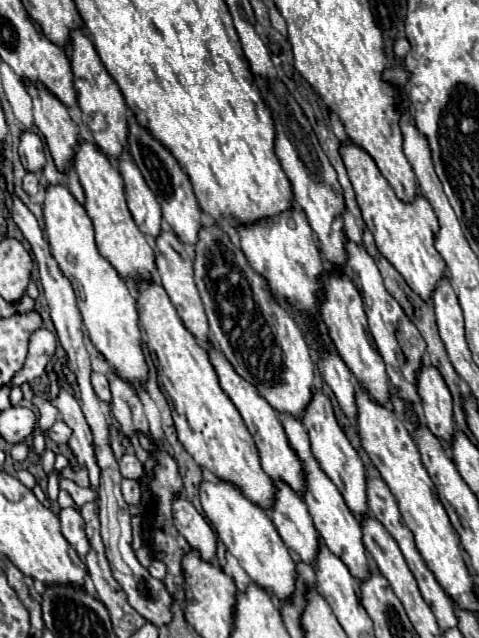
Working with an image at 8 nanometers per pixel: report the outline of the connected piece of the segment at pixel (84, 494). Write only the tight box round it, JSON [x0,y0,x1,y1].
[60,478,98,506]

